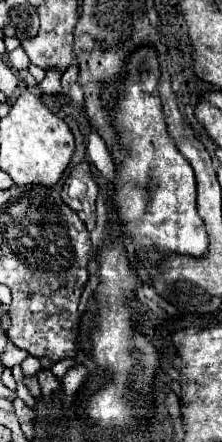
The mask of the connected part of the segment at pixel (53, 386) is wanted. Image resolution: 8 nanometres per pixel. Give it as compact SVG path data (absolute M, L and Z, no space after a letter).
M43 370L43 372L39 372L39 384L41 384L41 392L43 392L43 396L49 398L49 396L57 390L59 380L57 380L49 370Z

